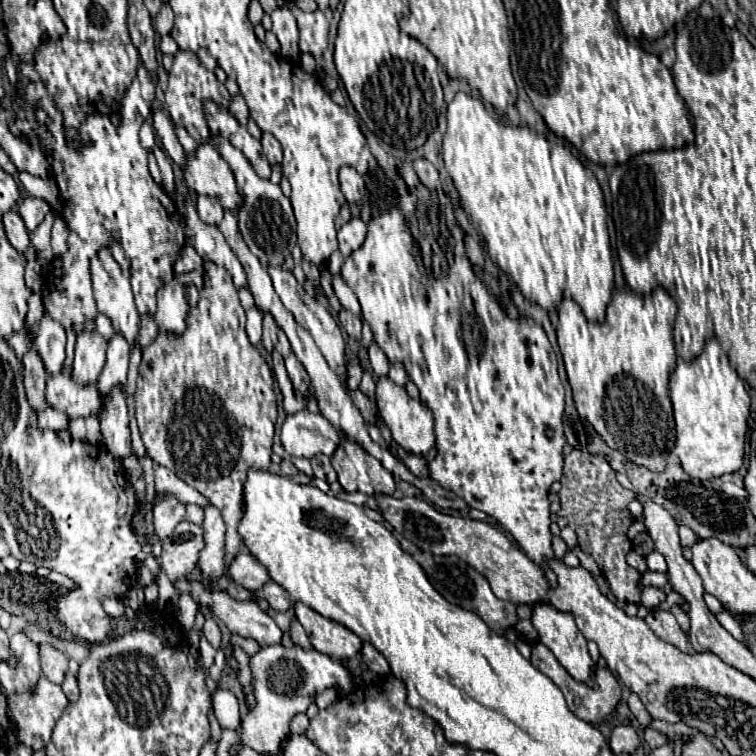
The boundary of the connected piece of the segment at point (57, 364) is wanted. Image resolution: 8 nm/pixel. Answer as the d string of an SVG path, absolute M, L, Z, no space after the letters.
M44 314L44 318L40 320L40 326L36 330L36 336L32 338L32 350L36 350L42 360L44 366L48 368L48 372L60 374L62 364L64 364L64 348L66 348L66 332L64 326L58 324L56 320L52 320L48 314Z

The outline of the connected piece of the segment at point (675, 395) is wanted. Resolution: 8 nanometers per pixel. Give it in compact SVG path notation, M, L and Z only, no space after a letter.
M708 338L702 354L692 362L676 362L676 370L670 374L668 390L676 420L674 454L680 458L682 468L698 480L710 480L736 472L744 460L750 396L744 380L740 380L736 370L730 368L728 356L722 356L722 348L716 338Z

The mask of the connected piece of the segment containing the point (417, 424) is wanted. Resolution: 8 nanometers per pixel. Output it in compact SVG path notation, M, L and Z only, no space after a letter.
M388 376L378 378L378 382L376 382L376 404L380 408L380 414L386 422L386 426L392 432L392 440L400 448L404 448L412 454L428 454L428 450L436 442L436 438L434 438L434 418L432 418L430 408L426 404L422 404L420 400L414 400L414 398L418 398L418 388L416 388L416 384L412 384L412 380L408 380L406 390L402 386L396 386Z

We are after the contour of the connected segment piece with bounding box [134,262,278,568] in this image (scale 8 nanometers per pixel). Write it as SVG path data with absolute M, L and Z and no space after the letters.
M204 262L204 266L208 282L202 288L202 300L190 310L186 332L180 338L172 334L158 334L158 338L144 350L140 376L134 392L134 404L138 430L148 456L156 464L172 470L188 486L204 494L222 512L222 518L226 522L224 564L228 568L242 548L238 526L240 516L244 516L246 474L250 468L270 468L278 404L274 394L272 372L266 360L246 336L246 314L240 306L238 288L234 286L232 276L214 262Z

